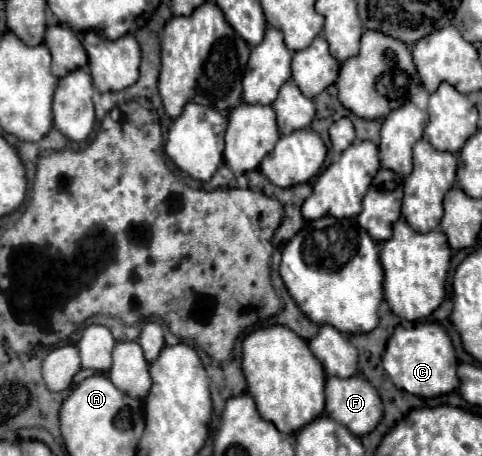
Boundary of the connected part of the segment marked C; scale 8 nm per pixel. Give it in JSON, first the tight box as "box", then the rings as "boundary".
{"box":[382,322,458,398],"boundary":[[[422,322],[412,328],[396,326],[394,334],[388,340],[386,352],[382,356],[384,370],[390,374],[396,388],[422,398],[434,398],[458,390],[456,378],[456,354],[450,336],[438,322]]]}

